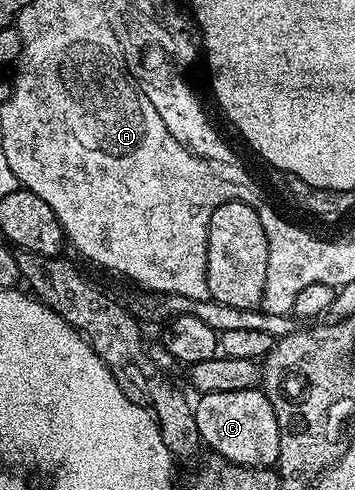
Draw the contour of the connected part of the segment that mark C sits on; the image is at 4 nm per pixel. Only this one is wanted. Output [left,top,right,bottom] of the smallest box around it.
[193,388,280,469]

